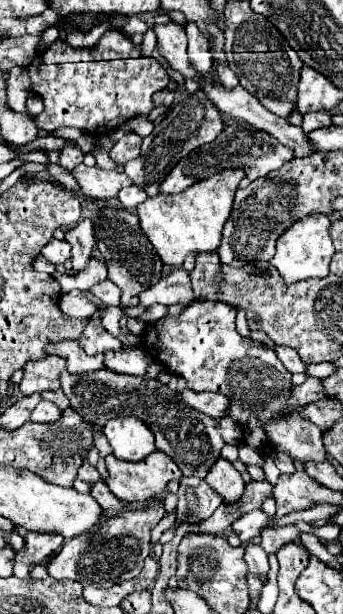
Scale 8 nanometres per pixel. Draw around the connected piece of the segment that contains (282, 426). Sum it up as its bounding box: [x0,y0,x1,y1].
[263,416,327,462]

